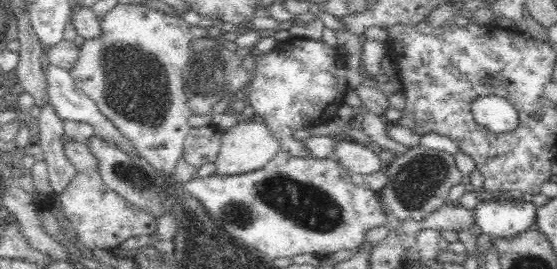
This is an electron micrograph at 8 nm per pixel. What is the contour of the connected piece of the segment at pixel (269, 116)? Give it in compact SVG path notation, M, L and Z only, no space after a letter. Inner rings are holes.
M292 36L286 41L280 41L268 53L255 50L257 70L254 85L251 88L250 105L255 114L261 117L269 134L275 138L282 152L293 157L309 158L307 142L297 139L293 132L297 129L325 124L337 117L340 107L344 105L349 86L346 77L346 58L339 47L329 47L322 41L311 38Z

